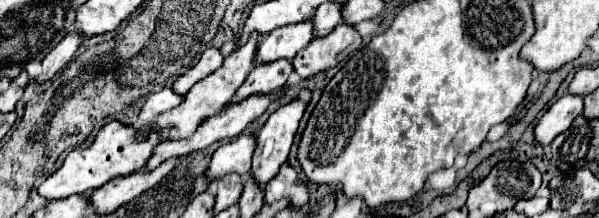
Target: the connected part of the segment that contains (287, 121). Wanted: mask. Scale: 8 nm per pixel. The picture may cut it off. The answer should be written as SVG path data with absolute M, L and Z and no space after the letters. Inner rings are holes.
M302 91L300 97L288 105L282 105L278 111L274 111L270 115L270 119L262 125L262 129L258 131L258 137L256 137L256 149L254 149L254 159L252 159L252 169L250 169L250 177L254 179L254 183L258 187L264 187L280 169L280 165L288 159L288 153L290 153L290 147L292 147L292 139L298 131L298 123L304 115L304 109L310 101L310 93L308 91Z

